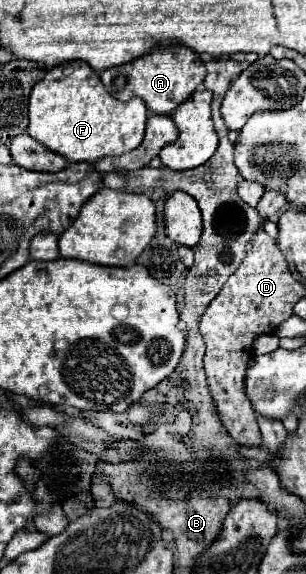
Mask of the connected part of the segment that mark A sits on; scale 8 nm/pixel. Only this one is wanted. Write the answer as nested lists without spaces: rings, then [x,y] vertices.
[[[161,44],[161,48],[153,48],[149,54],[133,62],[125,62],[119,68],[107,68],[101,72],[101,82],[113,98],[125,102],[135,94],[143,98],[147,108],[155,114],[171,114],[187,96],[197,90],[203,80],[205,64],[191,48],[185,48],[183,44]]]

